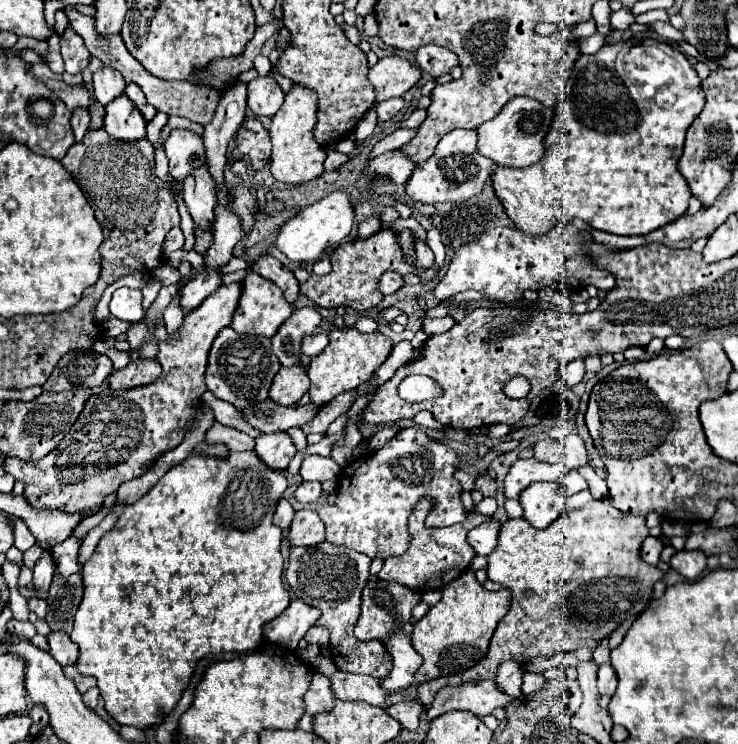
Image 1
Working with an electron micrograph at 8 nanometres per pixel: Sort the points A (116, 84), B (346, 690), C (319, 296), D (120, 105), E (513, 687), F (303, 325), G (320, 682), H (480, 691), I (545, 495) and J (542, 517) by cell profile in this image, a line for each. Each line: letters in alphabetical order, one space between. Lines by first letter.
A
B
C
D
E
F
G
H
I J

